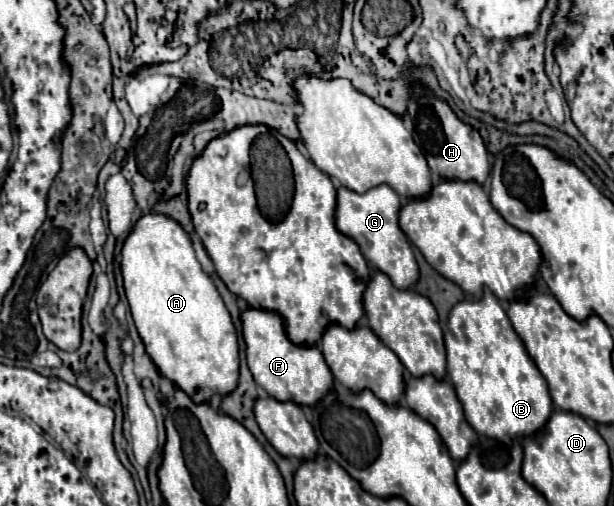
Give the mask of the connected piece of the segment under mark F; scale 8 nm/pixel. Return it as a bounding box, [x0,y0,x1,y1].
[242,309,334,407]

